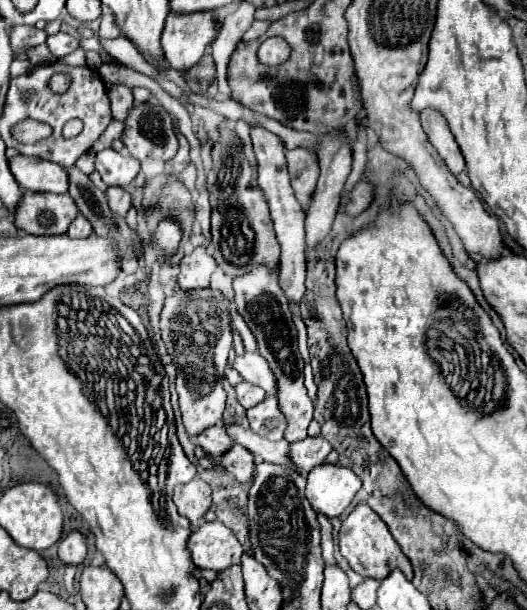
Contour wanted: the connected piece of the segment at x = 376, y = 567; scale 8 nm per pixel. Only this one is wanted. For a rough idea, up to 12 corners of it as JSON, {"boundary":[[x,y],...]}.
{"boundary":[[358,504],[340,528],[340,552],[364,578],[410,560],[382,518]]}

